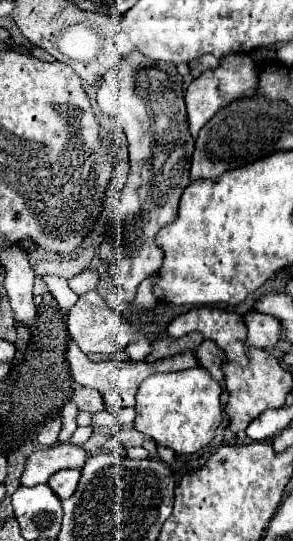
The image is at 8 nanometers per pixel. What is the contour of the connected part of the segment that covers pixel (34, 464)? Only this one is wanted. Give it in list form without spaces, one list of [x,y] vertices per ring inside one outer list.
[[[71,442],[55,444],[49,448],[43,448],[43,452],[33,452],[25,464],[25,472],[21,476],[23,486],[35,486],[45,484],[49,476],[53,476],[57,470],[63,468],[83,468],[83,448],[75,446]]]

